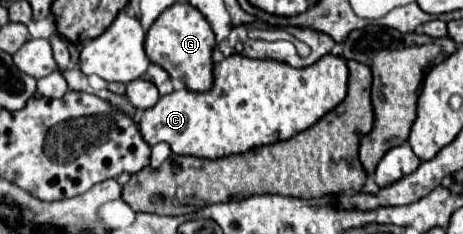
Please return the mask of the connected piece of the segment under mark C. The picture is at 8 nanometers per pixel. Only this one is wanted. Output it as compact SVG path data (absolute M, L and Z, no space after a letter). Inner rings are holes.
M231 54L217 62L213 72L215 82L209 92L181 88L161 96L153 108L143 112L139 130L149 146L167 142L173 154L217 160L289 140L343 102L349 78L345 60L333 54L323 56L307 68Z

